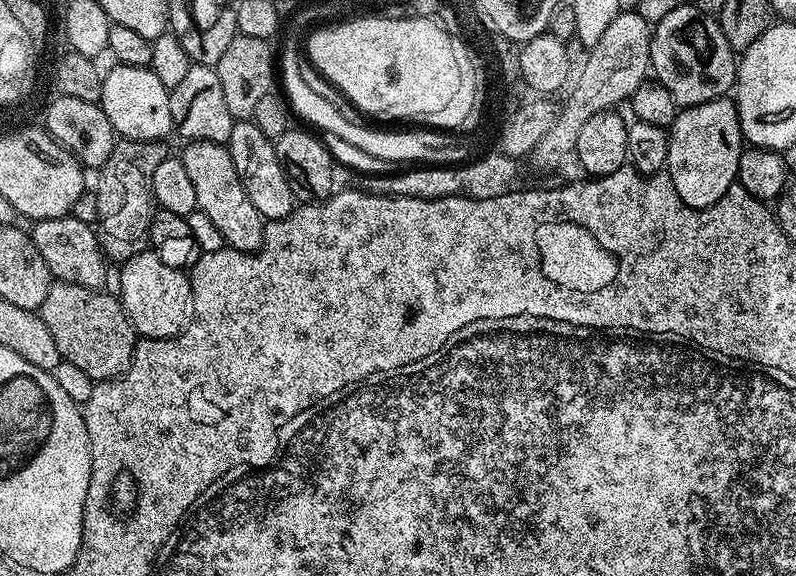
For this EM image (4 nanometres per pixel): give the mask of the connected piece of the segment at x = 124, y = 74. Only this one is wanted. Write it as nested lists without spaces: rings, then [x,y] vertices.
[[[116,64],[112,69],[104,72],[104,86],[100,109],[110,118],[110,126],[117,137],[125,140],[158,140],[164,136],[172,136],[174,125],[170,114],[170,89],[158,82],[158,74],[154,74],[151,67],[139,68]]]

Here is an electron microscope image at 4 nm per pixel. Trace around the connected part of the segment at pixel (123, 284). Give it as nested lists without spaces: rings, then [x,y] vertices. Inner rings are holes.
[[[151,250],[139,252],[134,258],[123,261],[120,268],[120,292],[118,299],[124,306],[124,312],[130,318],[130,322],[136,328],[137,337],[145,340],[171,340],[172,337],[180,335],[182,323],[180,318],[189,313],[192,305],[192,282],[189,273],[183,268],[166,266],[162,258]]]

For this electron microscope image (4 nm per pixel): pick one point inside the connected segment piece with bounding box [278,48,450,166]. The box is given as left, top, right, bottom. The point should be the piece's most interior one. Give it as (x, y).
(399, 148)

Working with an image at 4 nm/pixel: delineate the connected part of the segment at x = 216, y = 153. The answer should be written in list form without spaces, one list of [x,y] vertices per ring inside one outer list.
[[[201,140],[185,143],[183,147],[184,153],[179,153],[178,159],[186,166],[190,183],[194,186],[197,209],[207,214],[214,226],[218,226],[227,247],[239,252],[259,252],[264,244],[266,221],[262,214],[258,214],[254,202],[246,198],[242,178],[238,178],[238,170],[234,170],[234,158],[230,158],[227,147]]]

